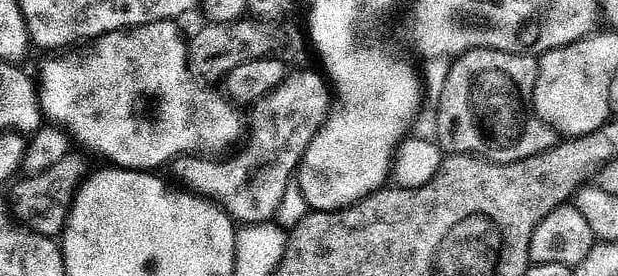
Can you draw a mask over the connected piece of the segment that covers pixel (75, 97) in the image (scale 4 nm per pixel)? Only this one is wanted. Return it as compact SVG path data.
M157 21L141 25L135 29L127 29L121 33L109 33L91 41L85 47L75 48L65 55L58 55L55 61L46 61L42 65L42 85L40 81L40 100L42 102L42 116L47 122L53 123L59 129L65 129L67 134L75 142L78 141L86 149L91 149L94 153L99 153L102 157L107 157L111 166L119 169L129 169L131 171L158 171L161 165L169 166L171 162L179 157L187 155L218 155L221 149L226 149L233 143L238 135L238 113L237 108L220 97L209 97L206 93L197 93L194 89L186 86L188 78L188 45L178 34L179 26L173 21Z

